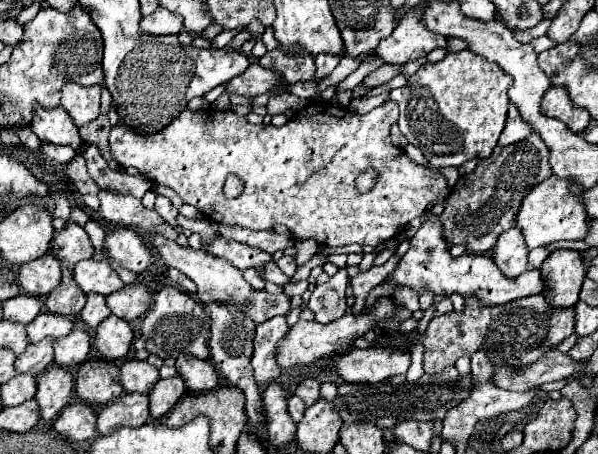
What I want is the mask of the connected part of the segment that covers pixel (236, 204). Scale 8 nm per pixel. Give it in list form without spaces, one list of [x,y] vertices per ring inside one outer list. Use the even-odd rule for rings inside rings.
[[[394,100],[370,110],[368,114],[356,114],[348,108],[330,102],[311,102],[296,118],[284,126],[250,124],[244,116],[234,112],[182,110],[180,116],[170,122],[162,132],[140,134],[126,124],[116,124],[110,130],[110,152],[124,168],[134,166],[152,182],[172,188],[184,204],[196,206],[208,220],[226,226],[242,226],[248,230],[272,230],[278,224],[286,226],[294,238],[314,238],[320,246],[346,246],[368,244],[378,246],[398,232],[402,232],[410,220],[424,214],[430,204],[446,198],[450,192],[446,178],[424,166],[414,164],[404,150],[390,142],[390,128],[398,120],[398,104]],[[368,168],[376,170],[376,184],[372,190],[360,194],[356,178]],[[230,174],[236,174],[244,184],[238,198],[224,196],[224,182]]]

